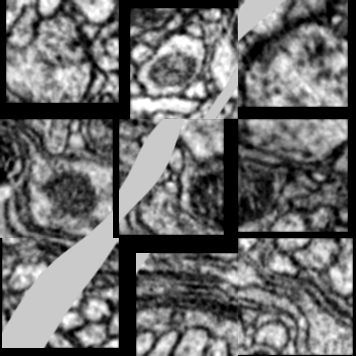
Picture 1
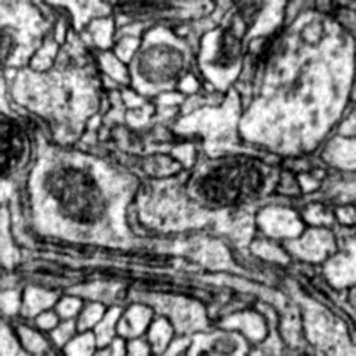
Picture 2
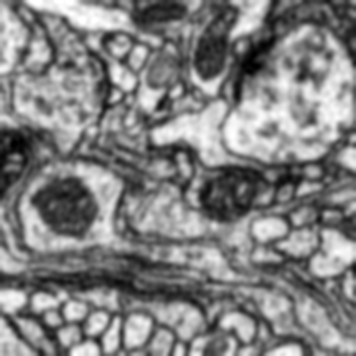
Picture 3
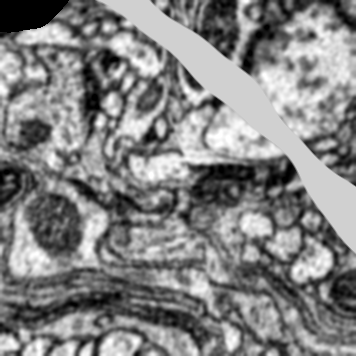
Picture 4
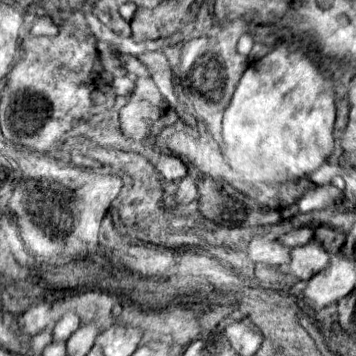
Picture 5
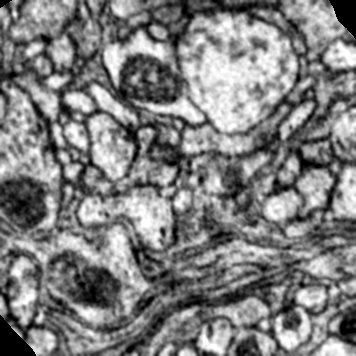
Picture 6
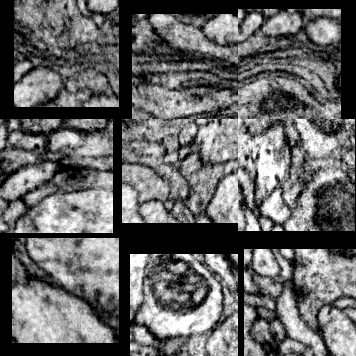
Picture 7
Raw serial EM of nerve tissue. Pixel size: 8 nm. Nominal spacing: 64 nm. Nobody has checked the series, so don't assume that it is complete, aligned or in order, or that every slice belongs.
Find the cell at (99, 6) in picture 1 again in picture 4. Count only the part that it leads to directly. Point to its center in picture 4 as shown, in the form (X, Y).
(117, 70)

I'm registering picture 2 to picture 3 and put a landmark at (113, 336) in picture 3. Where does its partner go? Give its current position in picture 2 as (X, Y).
(105, 331)

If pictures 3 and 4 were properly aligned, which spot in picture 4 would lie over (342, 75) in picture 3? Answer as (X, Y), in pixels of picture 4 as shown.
(354, 41)

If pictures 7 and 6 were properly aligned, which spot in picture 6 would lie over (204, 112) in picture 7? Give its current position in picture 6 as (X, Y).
(194, 256)

